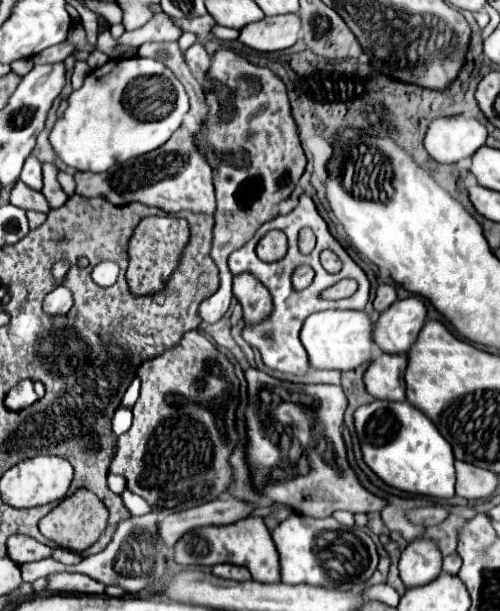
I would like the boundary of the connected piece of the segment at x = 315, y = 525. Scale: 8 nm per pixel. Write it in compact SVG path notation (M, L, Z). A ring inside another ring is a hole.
M293 513L271 535L281 559L281 581L289 585L311 583L331 589L351 589L357 583L367 583L379 563L375 543L367 531L355 525L345 527L333 517L315 519Z

